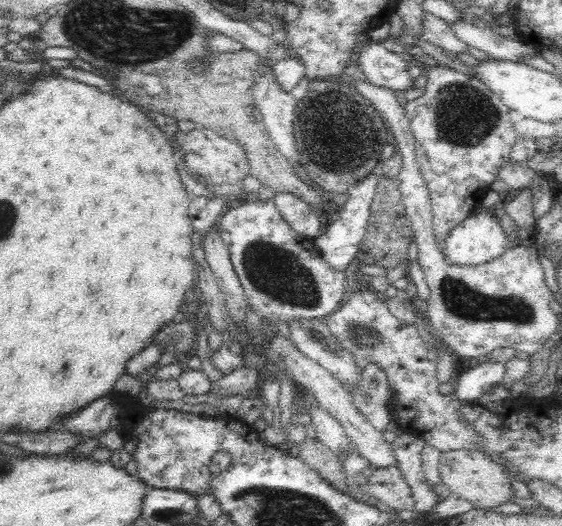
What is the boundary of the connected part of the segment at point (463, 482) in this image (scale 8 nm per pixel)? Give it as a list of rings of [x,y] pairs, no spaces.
[[[461,448],[441,452],[438,471],[442,483],[449,487],[450,493],[470,501],[473,508],[489,509],[509,503],[513,499],[509,475],[504,468],[477,449]]]

